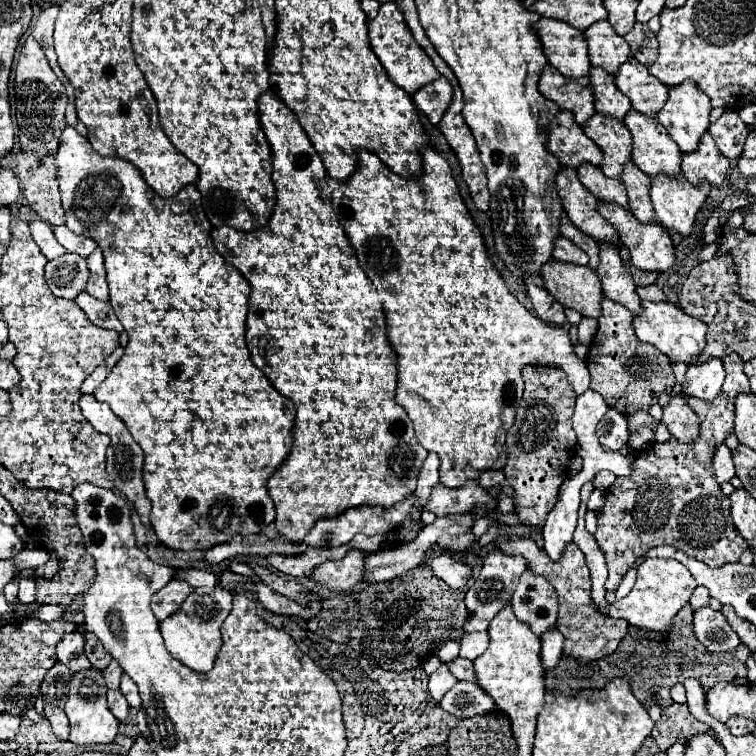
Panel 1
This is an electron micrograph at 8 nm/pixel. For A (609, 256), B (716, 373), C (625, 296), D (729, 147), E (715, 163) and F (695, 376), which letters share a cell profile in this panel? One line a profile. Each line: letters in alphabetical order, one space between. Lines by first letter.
A C
B F
D
E

